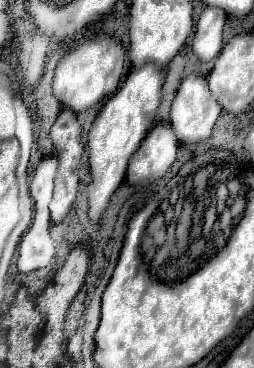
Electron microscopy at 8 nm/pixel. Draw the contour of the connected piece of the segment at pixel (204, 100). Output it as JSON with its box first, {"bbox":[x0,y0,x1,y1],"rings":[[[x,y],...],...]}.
{"bbox":[170,73,222,143],"rings":[[[190,73],[182,79],[170,111],[170,123],[180,143],[198,143],[210,137],[212,127],[222,113],[212,97],[204,75]]]}

